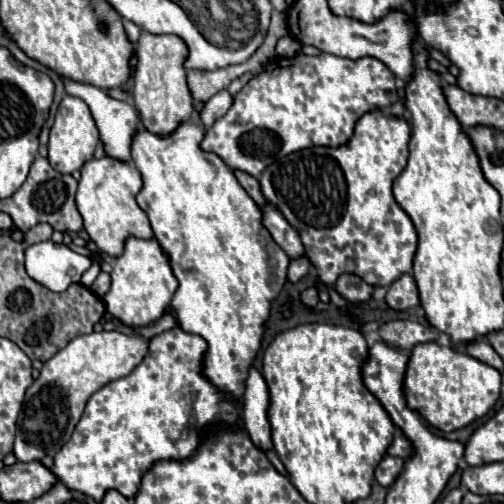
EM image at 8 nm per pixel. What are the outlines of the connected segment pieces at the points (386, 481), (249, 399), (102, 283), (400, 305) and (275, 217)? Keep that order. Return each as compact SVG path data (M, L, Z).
M386 455L386 457L380 461L380 465L376 467L376 481L378 481L382 487L390 487L390 485L396 481L396 477L400 475L402 467L404 467L404 459Z
M252 367L246 381L246 393L244 393L244 425L246 425L246 431L250 433L250 439L262 451L272 449L268 405L270 405L268 385L262 373Z
M100 271L100 275L96 277L96 281L92 283L90 291L92 291L96 297L104 297L108 289L110 289L110 275L104 273L104 271Z
M402 275L400 279L396 279L386 293L386 303L390 309L394 311L404 311L410 307L416 307L420 303L418 299L418 289L416 289L416 281L412 275Z
M266 205L262 209L262 215L264 215L264 225L270 231L272 239L276 241L276 245L282 247L290 259L304 257L304 245L300 237L296 235L294 227L280 215L280 211L276 211L276 207L272 205Z

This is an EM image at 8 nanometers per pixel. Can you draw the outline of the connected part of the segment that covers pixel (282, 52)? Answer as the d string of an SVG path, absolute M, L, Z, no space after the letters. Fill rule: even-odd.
M284 35L276 45L276 53L280 57L292 57L292 55L298 55L300 51L302 51L302 43L290 35Z

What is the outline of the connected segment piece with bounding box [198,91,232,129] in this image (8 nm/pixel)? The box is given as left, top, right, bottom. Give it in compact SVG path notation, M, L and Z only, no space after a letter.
M218 91L214 97L210 97L204 103L204 107L198 113L198 119L208 129L208 127L212 127L212 123L216 119L220 119L220 115L224 115L224 111L228 111L230 105L232 105L232 95L228 91Z

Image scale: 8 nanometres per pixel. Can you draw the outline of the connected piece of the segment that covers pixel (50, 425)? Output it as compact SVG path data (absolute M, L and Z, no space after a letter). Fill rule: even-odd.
M100 331L72 339L44 363L40 377L26 391L26 401L16 423L16 459L40 461L44 457L54 457L70 439L90 395L102 389L106 383L126 377L144 359L146 351L148 341L140 335Z

